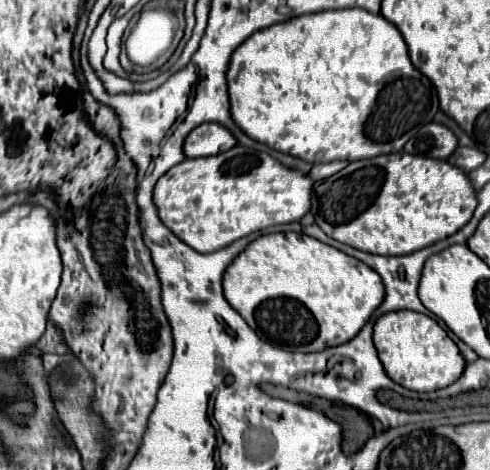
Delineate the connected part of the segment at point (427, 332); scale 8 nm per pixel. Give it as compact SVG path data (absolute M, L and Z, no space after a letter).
M395 310L379 316L373 326L373 342L387 376L407 390L433 392L445 388L453 384L465 368L465 360L447 332L427 314L413 310Z

